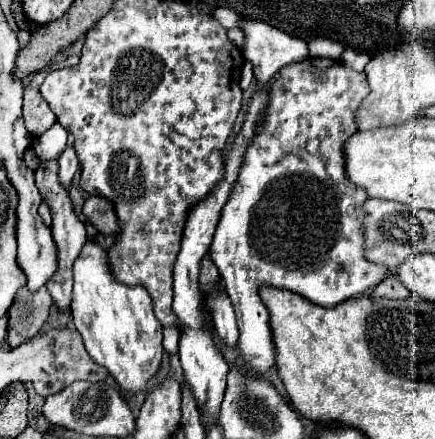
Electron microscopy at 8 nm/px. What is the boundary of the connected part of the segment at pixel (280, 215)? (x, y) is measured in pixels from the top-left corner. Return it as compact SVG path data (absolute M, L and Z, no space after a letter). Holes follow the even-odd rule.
M308 58L304 62L284 66L280 70L280 78L270 86L262 122L256 126L254 138L246 148L240 174L232 186L228 202L222 208L222 216L210 246L212 260L220 268L226 294L236 312L240 330L238 348L248 380L266 378L268 372L276 368L276 346L272 340L270 312L260 298L262 286L290 290L312 304L334 308L348 298L356 298L368 290L374 290L390 274L388 266L378 266L364 256L362 218L366 214L362 206L368 200L368 194L362 190L362 186L354 186L346 174L344 144L356 132L354 112L366 94L366 74L328 58ZM308 138L320 140L316 154L306 152Z

